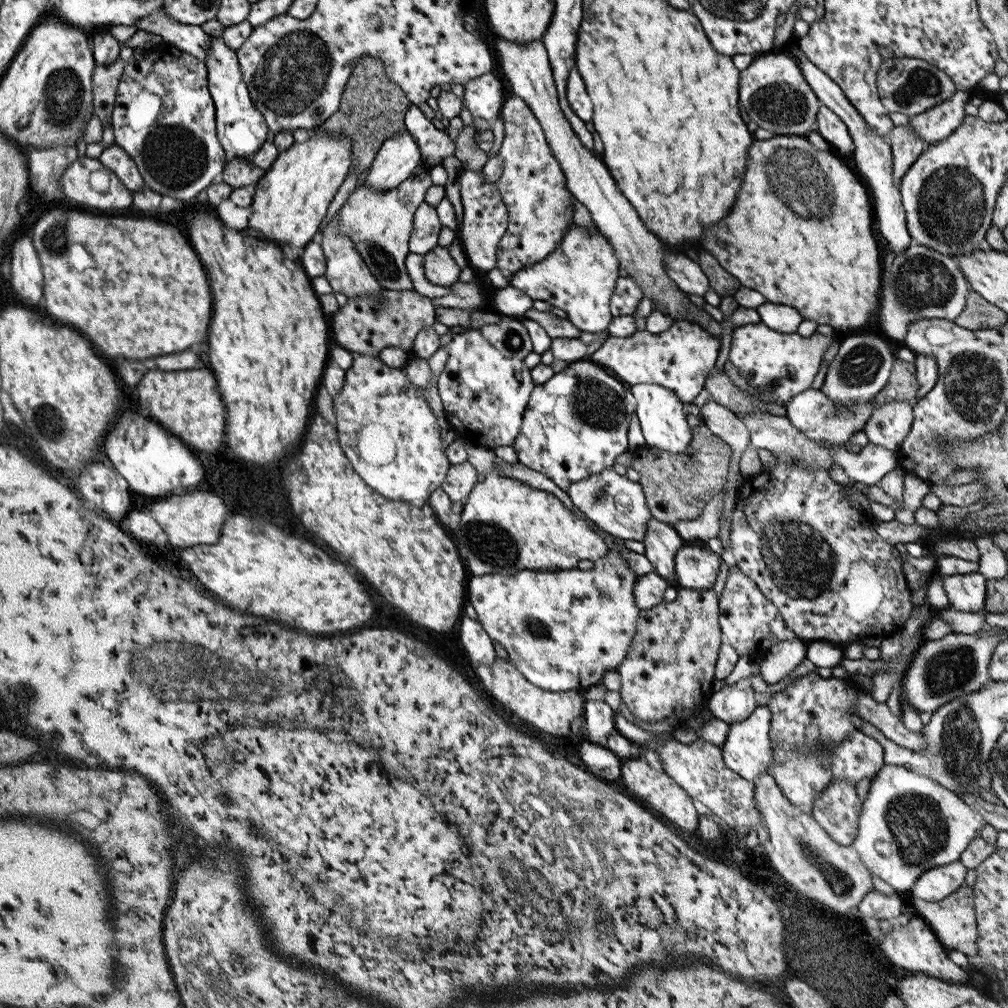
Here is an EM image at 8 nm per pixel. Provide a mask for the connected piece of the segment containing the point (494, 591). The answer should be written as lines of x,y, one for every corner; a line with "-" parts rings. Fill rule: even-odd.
610,547
602,558
593,561
593,563
594,566
590,570
571,568
559,570
558,572
548,572
526,569
508,576
501,574
469,575
466,581
468,601
475,608
482,628
492,640
496,640
496,642
500,642
504,646
510,656
509,660
520,671
520,674
523,674
528,682
542,690
549,690
550,692
564,692
567,690
583,692
588,690
589,686
596,686
596,684
602,682
602,678
604,678
608,670
616,670
622,664
632,644
633,636
638,627
638,616
641,612
635,604
634,584
637,578
634,571
629,567
628,561
616,547

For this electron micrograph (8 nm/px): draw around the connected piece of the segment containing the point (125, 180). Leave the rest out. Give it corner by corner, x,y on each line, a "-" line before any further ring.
116,143
107,146
98,159
106,168
116,174
116,177
129,191
134,192
146,187
134,160

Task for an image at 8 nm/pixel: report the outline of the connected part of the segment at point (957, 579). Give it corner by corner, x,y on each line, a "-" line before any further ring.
970,574
941,575
942,587
948,595
950,608
956,611
976,612
985,609
987,596
985,576

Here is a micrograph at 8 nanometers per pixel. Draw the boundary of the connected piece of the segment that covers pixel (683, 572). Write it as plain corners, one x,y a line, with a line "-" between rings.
684,545
675,554
674,584
692,590
710,590
718,576
721,556
710,547

